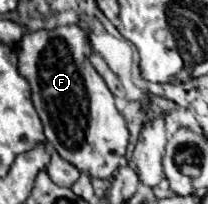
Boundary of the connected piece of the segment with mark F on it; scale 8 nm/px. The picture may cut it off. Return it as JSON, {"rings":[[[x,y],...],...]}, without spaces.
{"rings":[[[83,24],[57,26],[53,30],[37,30],[25,34],[19,42],[19,74],[25,76],[33,90],[33,104],[43,122],[43,134],[47,142],[59,152],[61,158],[69,160],[79,172],[89,172],[93,178],[111,178],[119,168],[119,158],[125,154],[129,142],[129,130],[123,114],[115,108],[115,98],[109,92],[103,78],[89,62],[89,32]]]}

